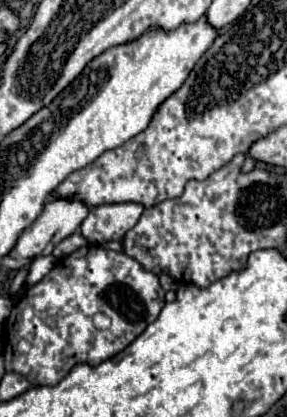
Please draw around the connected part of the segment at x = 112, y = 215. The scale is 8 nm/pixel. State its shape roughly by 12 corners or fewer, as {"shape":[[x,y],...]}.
{"shape":[[140,203],[92,207],[80,233],[90,245],[120,241]]}

